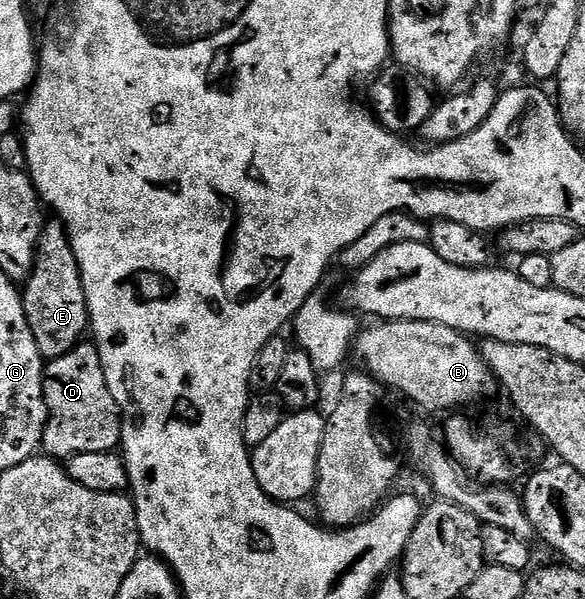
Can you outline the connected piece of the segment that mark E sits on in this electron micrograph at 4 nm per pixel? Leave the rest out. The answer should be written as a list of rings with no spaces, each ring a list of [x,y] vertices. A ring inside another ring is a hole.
[[[45,222],[44,234],[40,236],[40,244],[36,250],[36,267],[32,270],[28,282],[23,284],[22,294],[26,319],[30,321],[34,341],[38,341],[38,349],[45,361],[70,353],[70,349],[77,347],[89,334],[86,293],[72,242],[68,240],[63,223]]]

